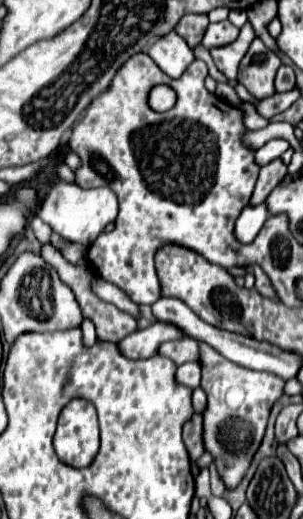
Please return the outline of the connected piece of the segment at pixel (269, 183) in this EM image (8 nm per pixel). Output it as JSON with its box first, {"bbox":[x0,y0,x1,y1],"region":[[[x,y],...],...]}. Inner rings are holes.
{"bbox":[250,159,286,205],"region":[[[274,159],[270,161],[268,165],[264,165],[260,169],[260,177],[258,177],[258,183],[256,183],[256,189],[252,193],[252,199],[250,199],[250,205],[258,205],[262,201],[266,201],[268,193],[284,179],[286,175],[286,165],[282,163],[282,159]]]}

